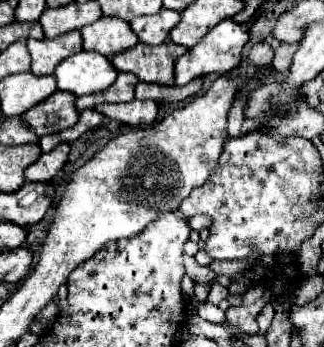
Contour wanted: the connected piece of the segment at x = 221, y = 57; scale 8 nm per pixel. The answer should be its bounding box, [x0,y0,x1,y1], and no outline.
[176,19,250,85]

